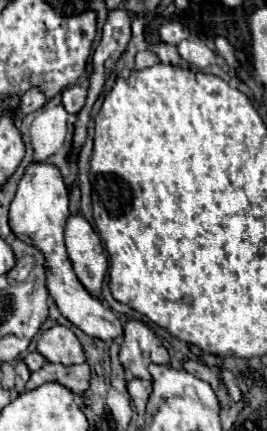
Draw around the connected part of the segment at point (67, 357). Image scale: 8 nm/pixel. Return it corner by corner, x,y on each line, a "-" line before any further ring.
52,326
50,330
46,330
38,338
36,350
48,362
56,362
56,364
64,364
64,366
82,364
86,360
78,338
64,326

